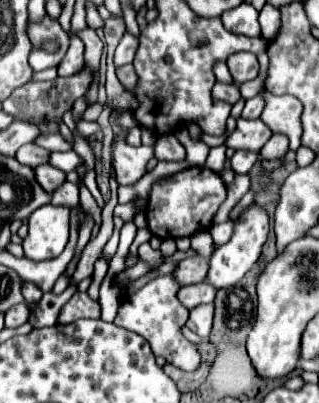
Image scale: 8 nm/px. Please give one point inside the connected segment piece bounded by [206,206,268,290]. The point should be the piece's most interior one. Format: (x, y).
(229, 263)

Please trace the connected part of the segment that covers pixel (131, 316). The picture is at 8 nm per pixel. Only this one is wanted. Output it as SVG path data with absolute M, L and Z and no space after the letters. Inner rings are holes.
M172 274L150 280L136 294L130 294L124 298L124 302L118 308L118 316L116 316L114 324L120 328L126 328L126 330L132 330L132 332L140 334L142 338L146 338L148 344L152 346L152 352L156 356L162 356L166 362L174 364L176 368L194 370L200 364L200 354L198 354L196 346L192 342L188 342L180 332L180 328L188 320L188 310L184 310L178 304L178 298L176 298L178 288L180 286L176 284L176 280L172 280Z

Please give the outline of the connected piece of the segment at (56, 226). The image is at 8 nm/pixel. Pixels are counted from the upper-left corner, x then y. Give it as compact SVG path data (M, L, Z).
M40 206L28 218L28 236L22 242L24 256L42 262L62 254L68 242L68 214L70 208Z

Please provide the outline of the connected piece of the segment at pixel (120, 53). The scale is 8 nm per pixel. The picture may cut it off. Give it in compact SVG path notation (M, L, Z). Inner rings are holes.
M124 34L114 53L115 67L117 68L132 63L136 50L138 50L138 42L136 42L136 38L130 36L130 34Z

